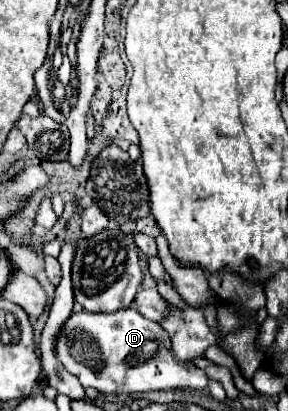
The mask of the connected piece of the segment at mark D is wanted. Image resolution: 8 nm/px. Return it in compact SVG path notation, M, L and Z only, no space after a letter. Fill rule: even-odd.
M87 311L73 313L63 325L57 339L55 353L69 373L73 373L83 387L95 387L99 393L143 393L155 389L205 389L207 375L191 361L179 361L171 351L171 341L159 323L145 319L139 311L117 311L113 315L93 315Z

